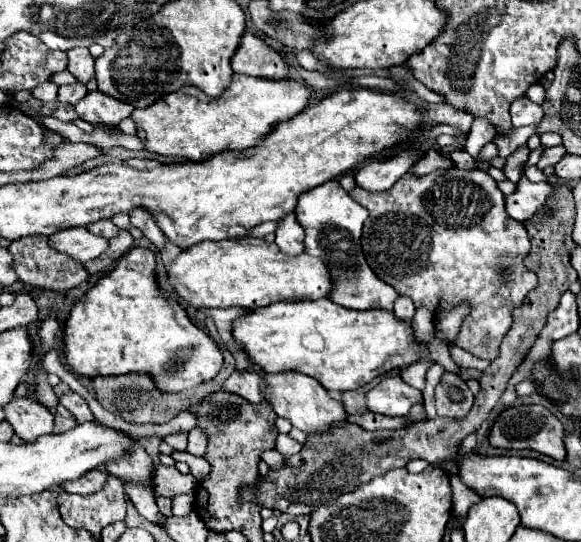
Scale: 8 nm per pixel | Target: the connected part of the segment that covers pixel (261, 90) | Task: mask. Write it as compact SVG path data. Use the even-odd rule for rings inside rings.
M233 72L229 88L217 96L211 98L205 92L197 90L195 86L183 86L177 92L171 92L163 96L157 104L151 104L147 108L137 108L133 112L133 122L137 124L137 136L141 138L145 150L161 154L161 156L181 156L187 160L207 160L223 150L245 150L257 146L265 136L269 136L279 122L285 122L299 112L303 112L309 104L311 88L303 84L301 80L283 78L283 80L271 80L271 78L259 78L259 76L247 76Z

